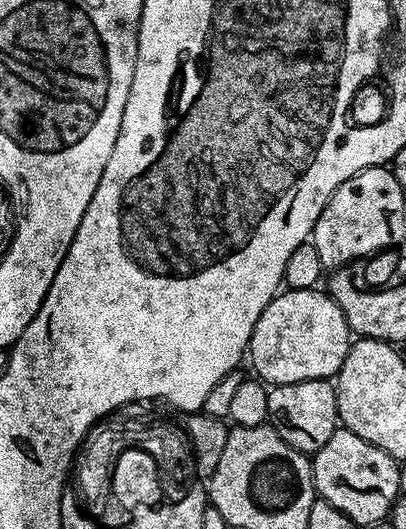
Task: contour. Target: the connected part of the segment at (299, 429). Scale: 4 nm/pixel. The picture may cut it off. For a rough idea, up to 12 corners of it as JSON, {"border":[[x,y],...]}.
{"border":[[331,379],[278,384],[268,420],[314,454],[338,431]]}

